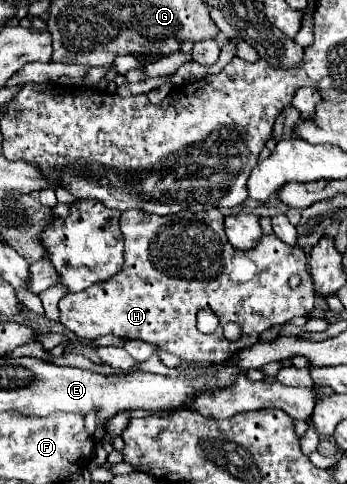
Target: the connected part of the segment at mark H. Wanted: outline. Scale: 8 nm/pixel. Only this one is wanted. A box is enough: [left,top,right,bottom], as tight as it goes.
[60,210,314,364]

